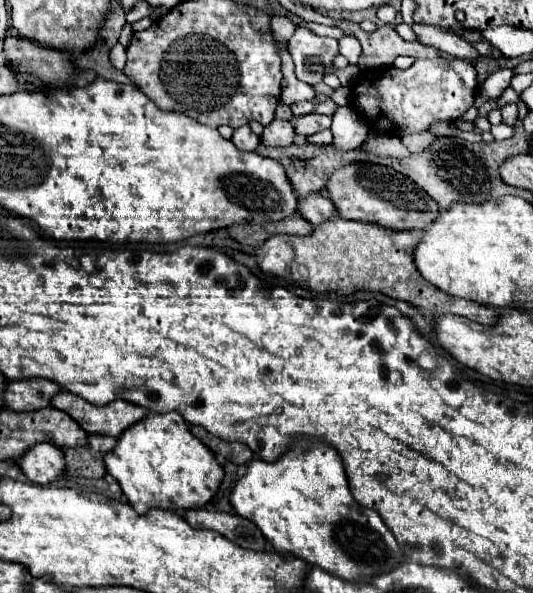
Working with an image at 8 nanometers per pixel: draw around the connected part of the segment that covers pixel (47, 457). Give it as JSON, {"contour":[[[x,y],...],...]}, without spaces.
{"contour":[[[40,442],[28,448],[28,452],[24,452],[24,456],[18,460],[18,466],[30,482],[50,484],[62,474],[64,458],[60,454],[60,448],[48,442]]]}

